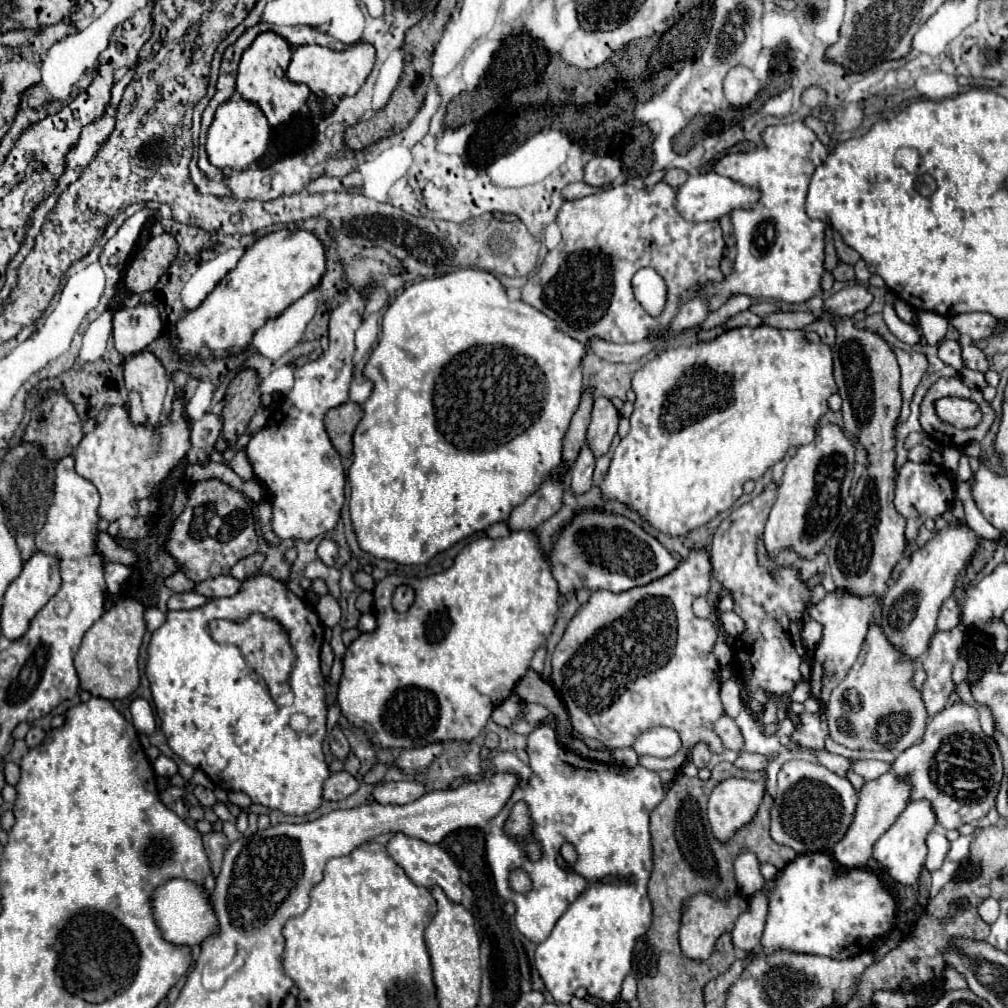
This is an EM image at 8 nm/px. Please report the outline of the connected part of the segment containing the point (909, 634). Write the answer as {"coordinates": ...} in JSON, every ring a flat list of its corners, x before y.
{"coordinates":[[965,522,959,526,949,526,935,534,921,550,911,554,909,566,901,572,895,590,887,590,881,602,879,626,887,632,887,640,903,652,903,658,917,660,927,652,929,640,935,632,935,622,939,608,945,598,953,594,957,574,965,568,969,558,977,550,977,534,967,528]]}

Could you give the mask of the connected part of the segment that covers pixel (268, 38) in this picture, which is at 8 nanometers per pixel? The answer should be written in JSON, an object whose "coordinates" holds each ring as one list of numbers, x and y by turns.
{"coordinates":[[269,30,269,32,261,32,253,40,253,44,243,52,243,58,239,64,237,92,245,100,259,104,271,126,279,126,281,122,289,120,309,96,309,88,305,84,295,84,287,80,289,60,291,60,291,44,283,36]]}

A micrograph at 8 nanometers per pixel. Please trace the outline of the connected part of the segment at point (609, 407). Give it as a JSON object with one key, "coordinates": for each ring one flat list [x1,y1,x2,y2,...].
{"coordinates":[[597,398,591,412,591,424,587,430,587,444,595,456,601,456,609,450,613,436,617,434,619,412,609,398]]}

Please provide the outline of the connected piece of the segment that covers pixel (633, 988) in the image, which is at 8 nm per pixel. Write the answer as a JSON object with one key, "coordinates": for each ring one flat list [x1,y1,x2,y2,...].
{"coordinates":[[629,974,627,978,625,978,625,982,623,982,623,990,621,990,621,1000,631,1000,631,998,635,998,635,994,637,994,637,980,635,980,635,976,633,974]]}

